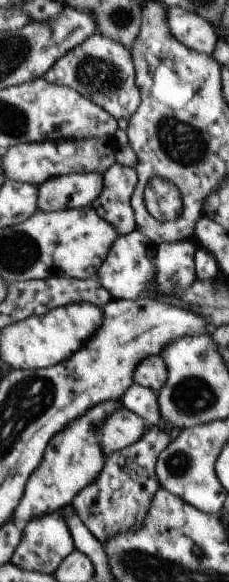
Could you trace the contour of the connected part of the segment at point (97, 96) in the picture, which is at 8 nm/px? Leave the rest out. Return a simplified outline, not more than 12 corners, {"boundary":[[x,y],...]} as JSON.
{"boundary":[[95,32],[42,77],[129,120],[130,49]]}

